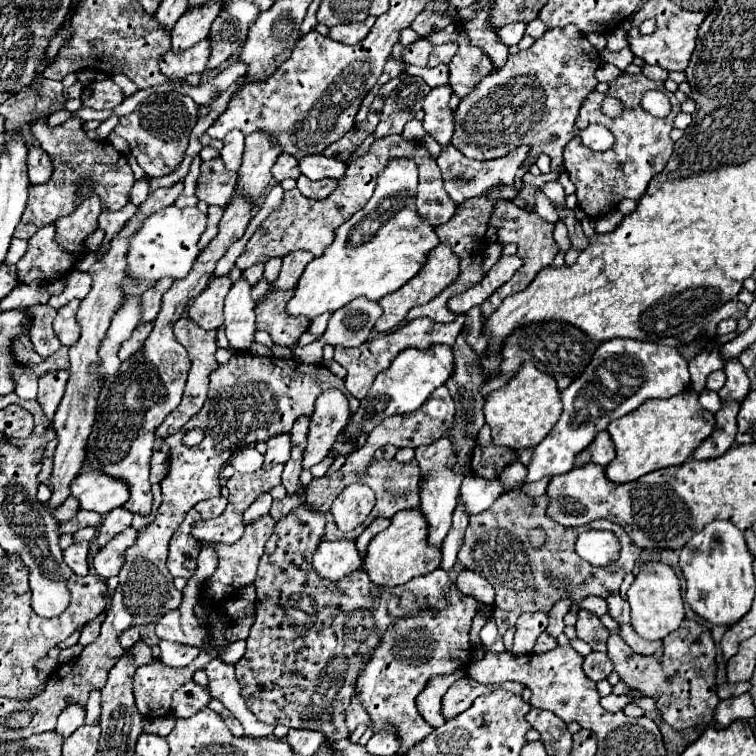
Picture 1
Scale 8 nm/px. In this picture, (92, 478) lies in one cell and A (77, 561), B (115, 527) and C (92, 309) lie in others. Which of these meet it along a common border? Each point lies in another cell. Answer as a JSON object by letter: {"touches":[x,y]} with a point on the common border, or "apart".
{"A":"apart","B":{"touches":[113,509]},"C":{"touches":[70,484]}}

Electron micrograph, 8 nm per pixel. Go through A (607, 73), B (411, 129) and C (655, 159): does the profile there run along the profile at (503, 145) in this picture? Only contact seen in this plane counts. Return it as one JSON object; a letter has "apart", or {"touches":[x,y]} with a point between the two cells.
{"A":{"touches":[595,72]},"B":"apart","C":{"touches":[579,109]}}

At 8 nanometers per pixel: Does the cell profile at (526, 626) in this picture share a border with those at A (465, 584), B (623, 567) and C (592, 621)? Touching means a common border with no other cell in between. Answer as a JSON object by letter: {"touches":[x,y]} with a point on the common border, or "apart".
{"A":"apart","B":{"touches":[525,613]},"C":"apart"}

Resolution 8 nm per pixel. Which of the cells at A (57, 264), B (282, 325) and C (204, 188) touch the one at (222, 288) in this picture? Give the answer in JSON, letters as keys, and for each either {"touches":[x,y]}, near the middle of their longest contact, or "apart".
{"A":"apart","B":"apart","C":"apart"}

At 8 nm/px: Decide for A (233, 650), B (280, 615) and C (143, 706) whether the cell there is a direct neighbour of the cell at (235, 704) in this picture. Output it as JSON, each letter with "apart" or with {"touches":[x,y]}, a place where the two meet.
{"A":{"touches":[224,662]},"B":{"touches":[246,702]},"C":{"touches":[208,662]}}

